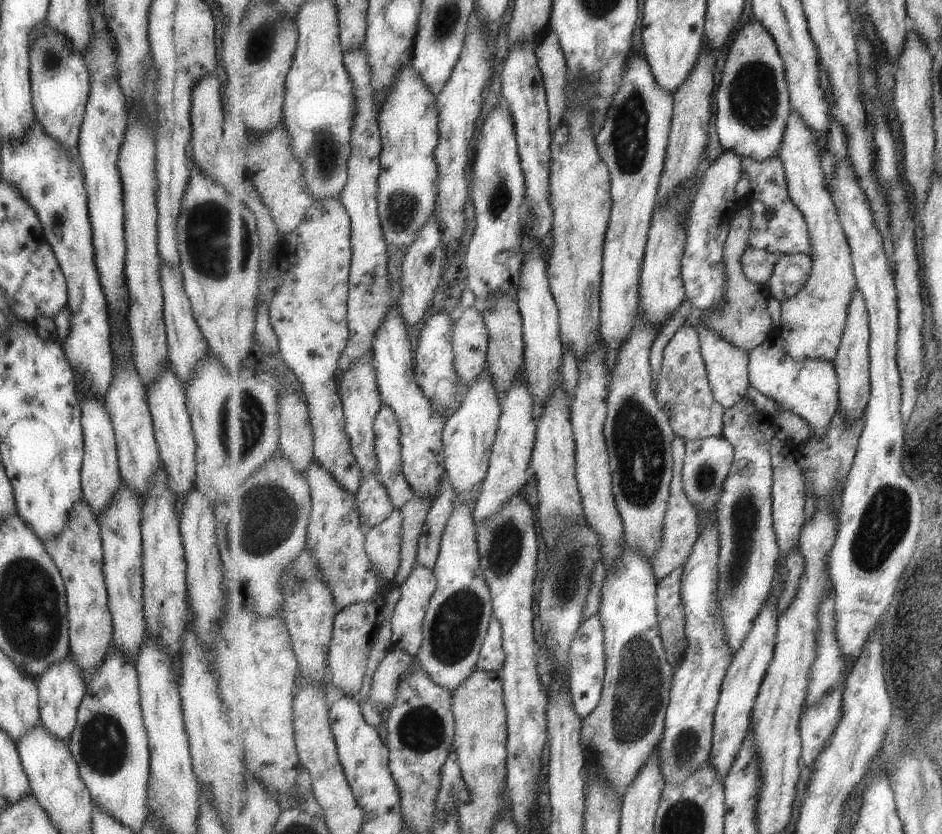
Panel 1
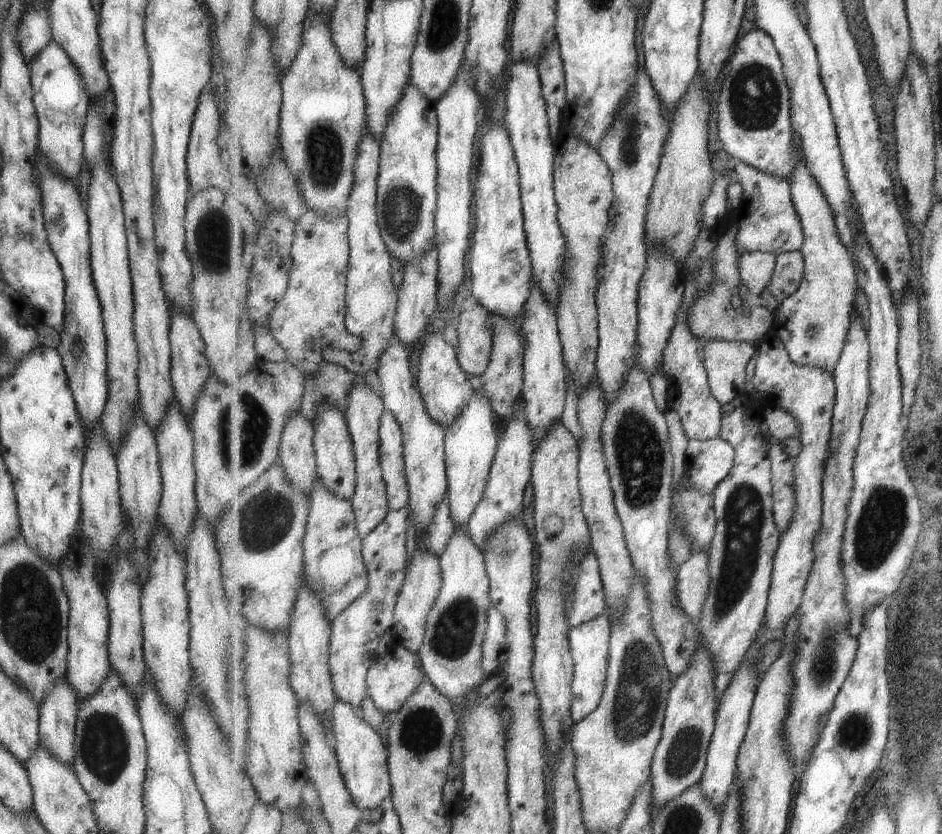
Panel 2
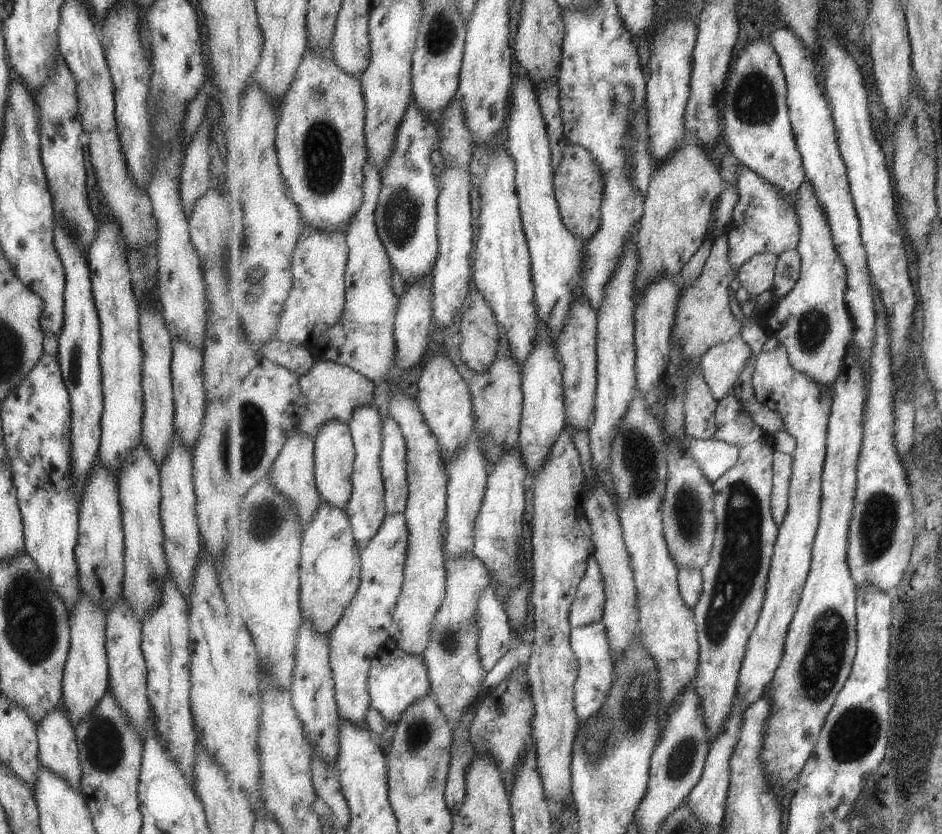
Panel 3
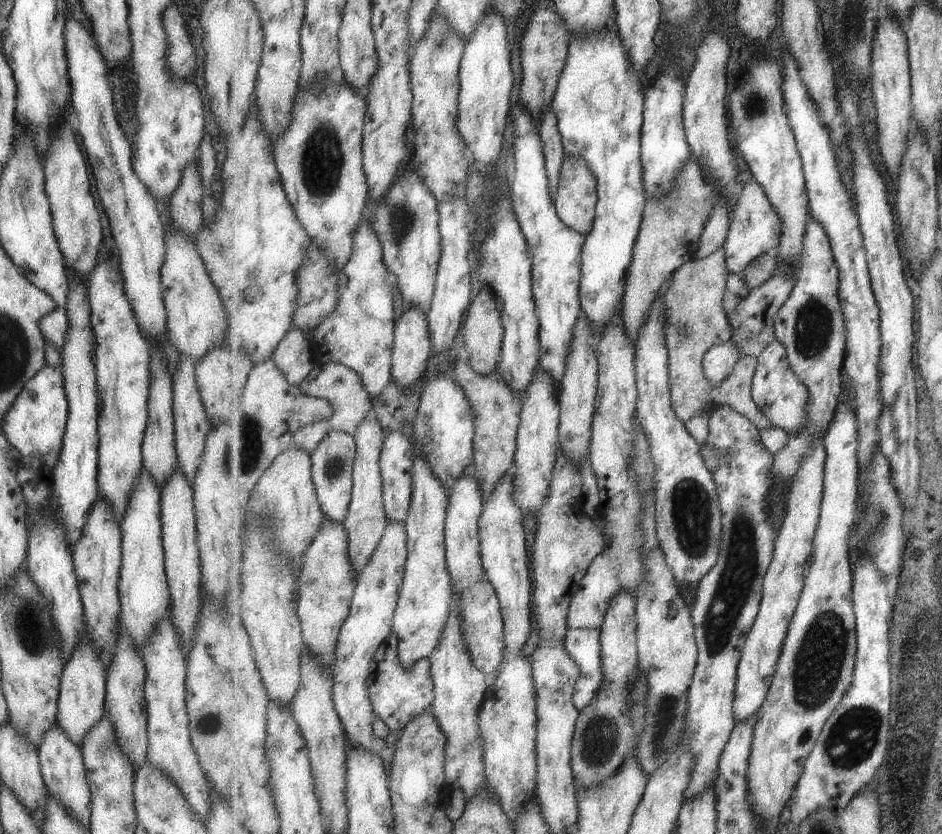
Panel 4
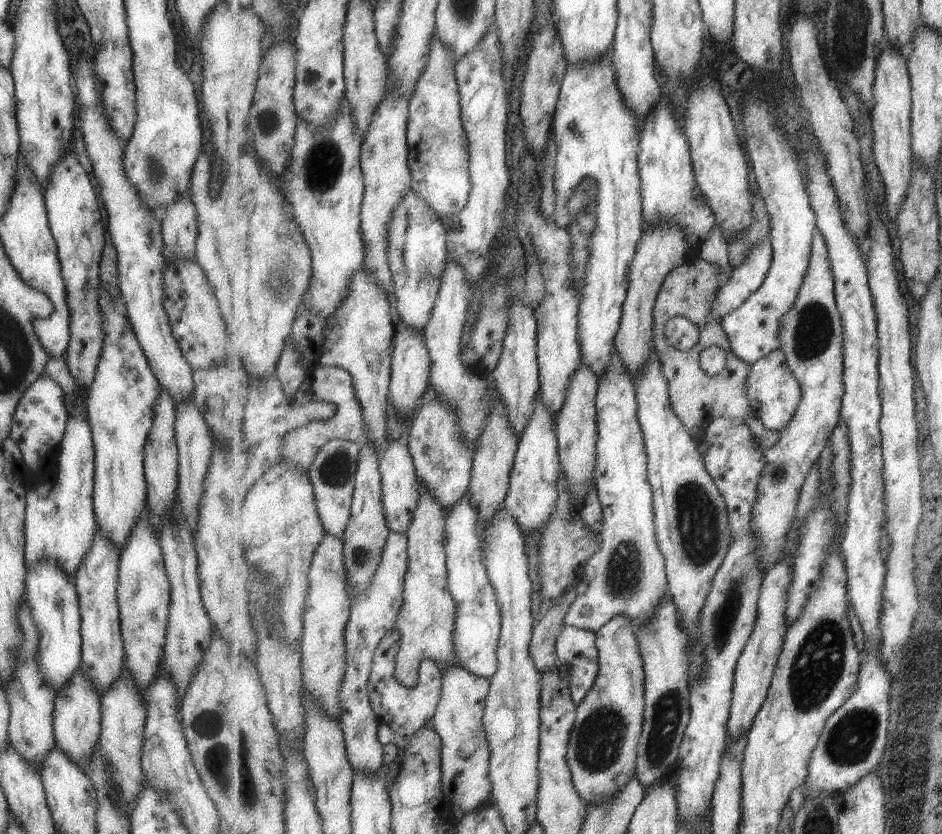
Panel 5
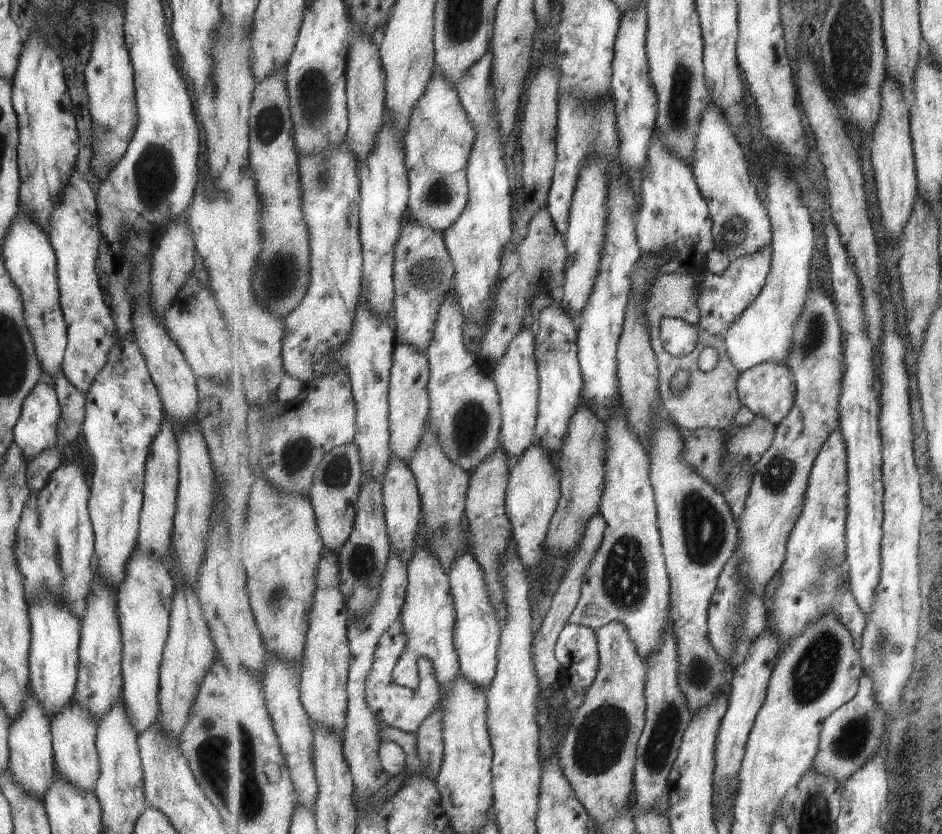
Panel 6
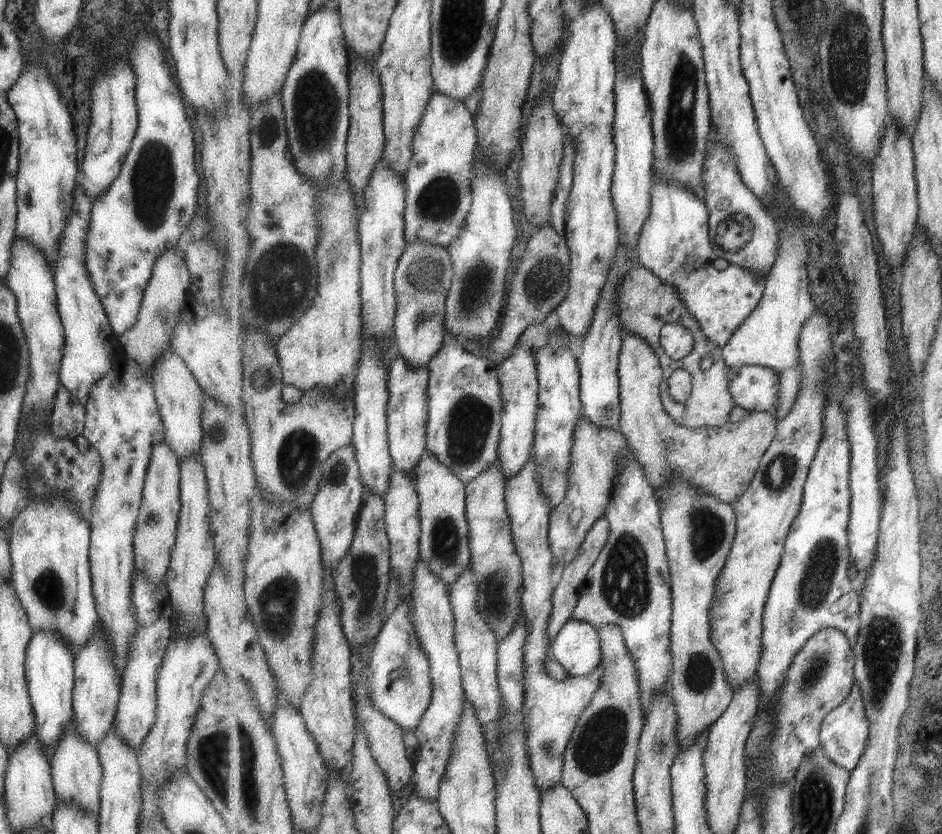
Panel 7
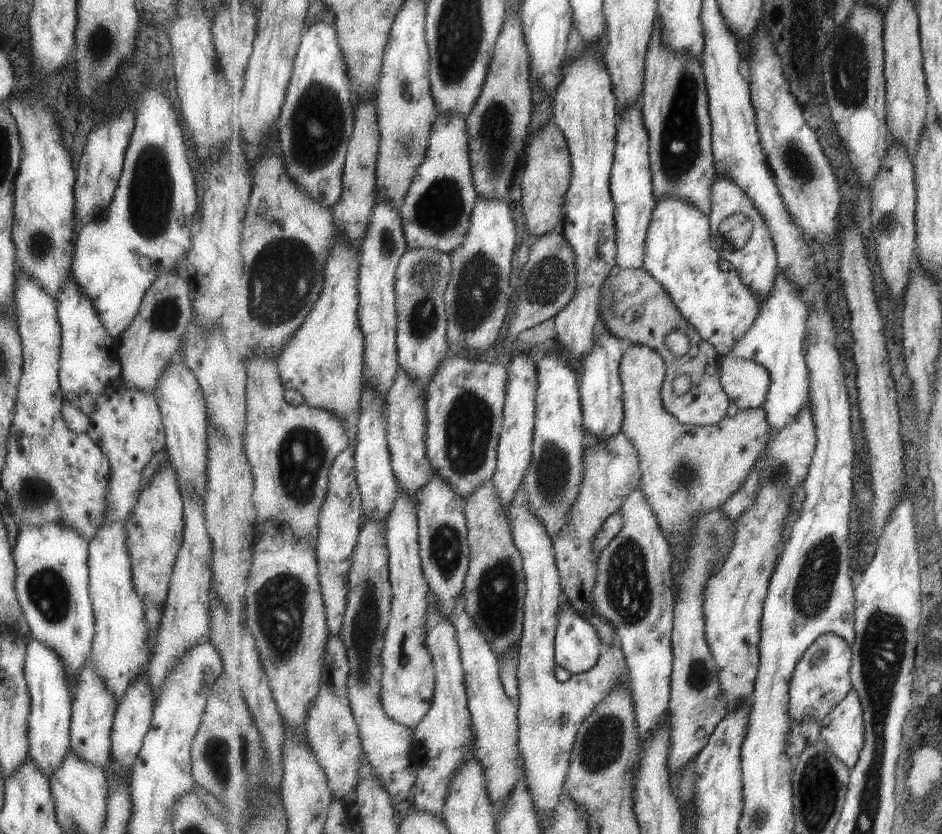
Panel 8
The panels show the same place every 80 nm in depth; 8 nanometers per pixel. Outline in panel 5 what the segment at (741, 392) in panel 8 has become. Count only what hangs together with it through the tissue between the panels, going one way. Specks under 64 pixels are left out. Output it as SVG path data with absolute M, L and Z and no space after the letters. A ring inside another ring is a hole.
M779 348L771 355L758 360L752 367L746 380L746 393L749 404L755 414L758 414L762 423L772 431L780 432L788 425L798 409L802 397L802 388L797 377L788 365L784 350Z

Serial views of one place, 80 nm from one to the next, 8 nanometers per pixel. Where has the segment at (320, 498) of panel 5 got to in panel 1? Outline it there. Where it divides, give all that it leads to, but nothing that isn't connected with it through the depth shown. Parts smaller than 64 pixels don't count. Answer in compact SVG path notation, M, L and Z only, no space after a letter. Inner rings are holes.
M319 199L308 210L299 228L285 236L285 239L288 244L285 264L287 274L276 298L269 304L270 321L278 336L281 358L300 378L303 396L310 408L315 432L315 460L330 472L344 489L355 495L361 486L362 472L346 430L344 404L336 378L340 368L340 356L346 351L352 338L348 327L348 294L353 258L352 220L341 200Z

